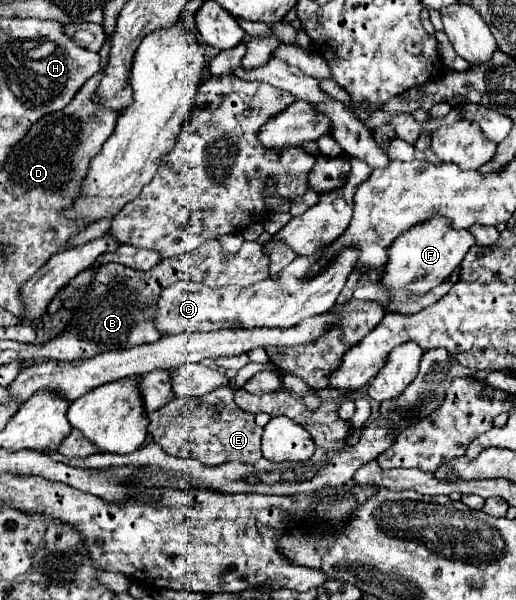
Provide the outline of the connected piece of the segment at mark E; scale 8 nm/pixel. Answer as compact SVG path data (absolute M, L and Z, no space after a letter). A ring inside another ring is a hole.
M220 387L200 399L174 399L162 409L148 413L148 431L154 441L168 453L180 455L182 459L196 459L208 467L222 465L228 461L240 461L254 465L260 457L262 429L254 423L254 413L242 411L234 399L230 387Z

